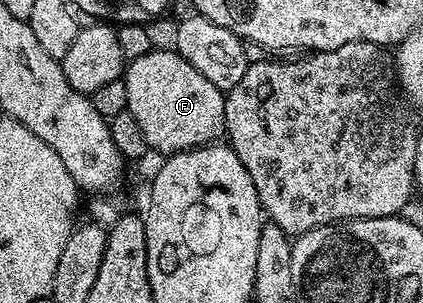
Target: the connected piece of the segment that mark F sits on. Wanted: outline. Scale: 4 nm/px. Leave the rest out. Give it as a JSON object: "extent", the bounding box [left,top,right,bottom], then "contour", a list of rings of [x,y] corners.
{"extent":[124,50,226,154],"contour":[[[152,50],[129,61],[124,68],[128,86],[126,111],[136,118],[147,149],[154,151],[155,148],[161,154],[187,152],[190,148],[217,141],[226,127],[223,89],[212,86],[212,82],[208,82],[208,78],[204,78],[204,74],[177,50],[169,51]]]}

